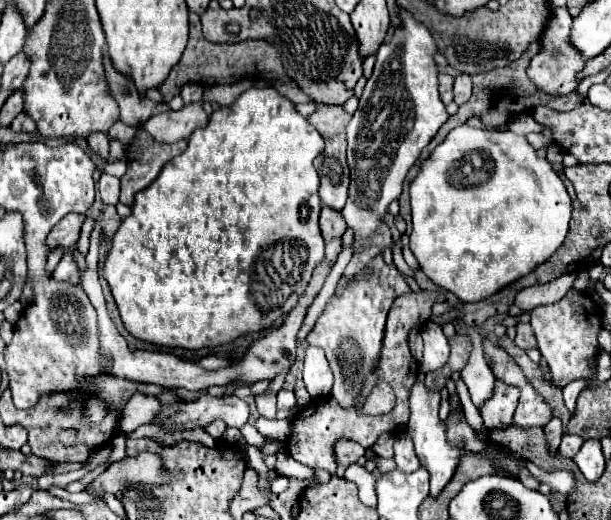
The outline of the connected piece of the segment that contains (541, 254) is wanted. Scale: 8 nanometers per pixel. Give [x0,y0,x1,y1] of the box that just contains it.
[410,125,572,301]

